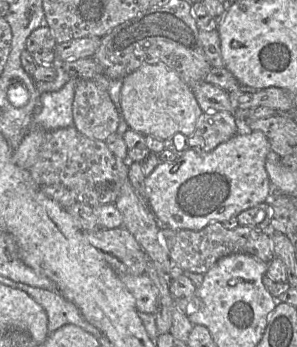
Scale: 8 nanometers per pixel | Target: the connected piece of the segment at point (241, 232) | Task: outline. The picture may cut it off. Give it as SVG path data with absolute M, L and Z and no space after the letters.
M212 222L199 231L173 230L162 226L162 234L170 259L176 261L185 272L204 275L220 258L230 254L248 254L266 263L275 257L271 236L248 226L239 225L229 230L221 222Z

